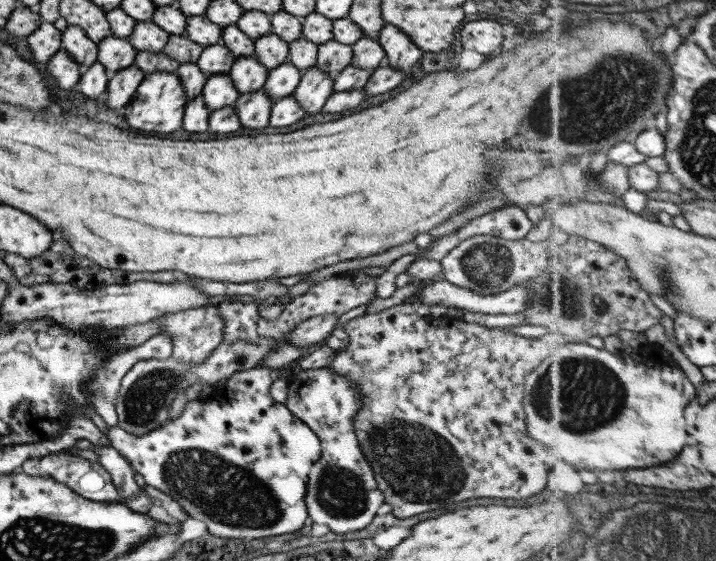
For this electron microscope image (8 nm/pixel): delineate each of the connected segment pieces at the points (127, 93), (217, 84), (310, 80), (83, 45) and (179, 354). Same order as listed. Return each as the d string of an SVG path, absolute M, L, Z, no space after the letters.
M131 64L123 69L118 69L112 73L106 85L106 92L102 96L107 108L121 110L121 106L128 104L135 89L142 82L145 75L135 64Z
M225 73L207 76L200 96L207 110L219 110L225 106L233 105L239 96L232 81Z
M311 66L301 73L297 87L291 96L306 115L316 115L320 112L323 103L331 95L333 80L319 68Z
M67 25L60 34L60 42L64 52L69 54L69 58L77 62L81 69L91 66L97 60L97 46L77 26Z
M201 305L199 307L163 313L152 320L161 326L159 334L169 336L173 349L170 357L177 362L191 362L191 364L201 364L205 358L219 346L223 336L223 320L217 314L217 308L213 305Z

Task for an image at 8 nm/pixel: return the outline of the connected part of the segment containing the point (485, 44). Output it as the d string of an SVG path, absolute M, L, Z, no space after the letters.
M475 20L467 22L459 32L462 48L475 50L479 54L498 52L503 42L501 24L491 20Z

